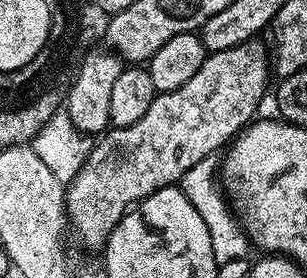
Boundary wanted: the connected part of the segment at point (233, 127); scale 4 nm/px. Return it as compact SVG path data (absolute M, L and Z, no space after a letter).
M261 40L244 42L226 50L214 50L206 53L203 64L199 64L199 72L195 72L183 88L158 93L143 120L135 120L135 124L130 126L119 126L102 133L92 143L83 168L65 186L65 213L72 237L74 234L87 249L100 251L130 207L159 188L180 183L182 176L195 168L199 160L212 158L224 151L258 117L257 109L269 86L269 74L271 54Z

